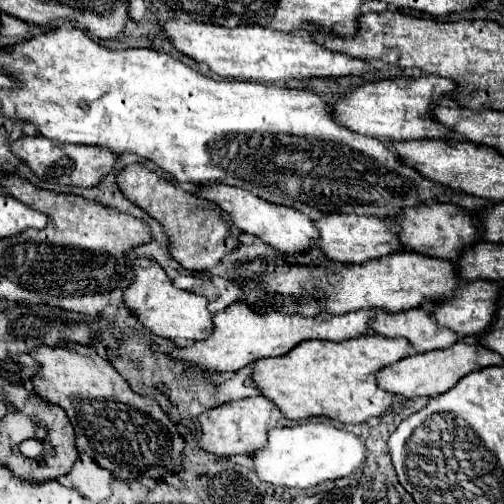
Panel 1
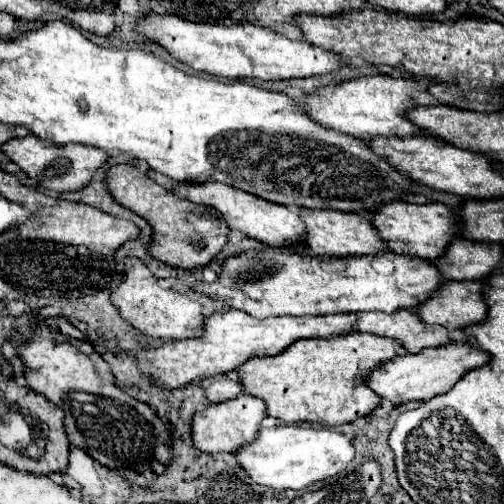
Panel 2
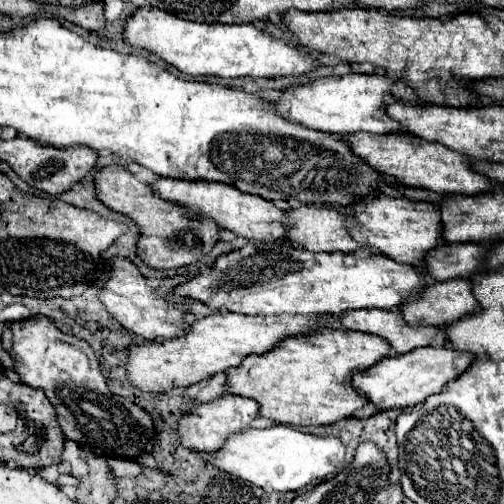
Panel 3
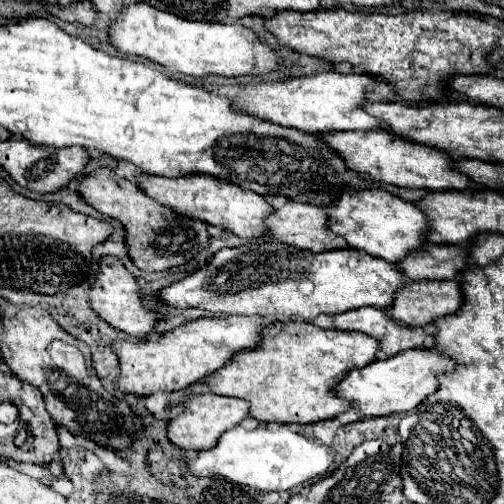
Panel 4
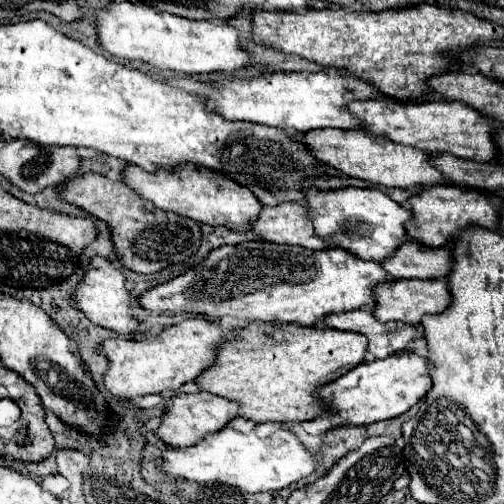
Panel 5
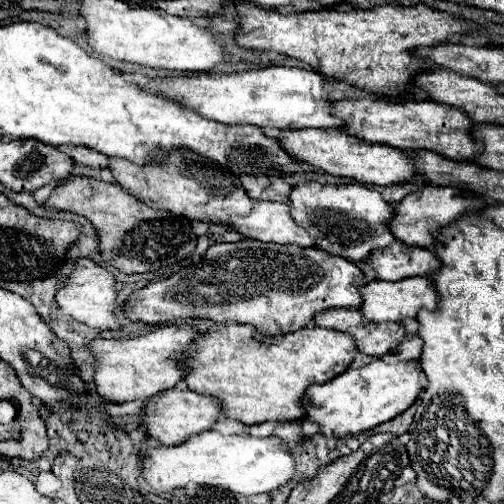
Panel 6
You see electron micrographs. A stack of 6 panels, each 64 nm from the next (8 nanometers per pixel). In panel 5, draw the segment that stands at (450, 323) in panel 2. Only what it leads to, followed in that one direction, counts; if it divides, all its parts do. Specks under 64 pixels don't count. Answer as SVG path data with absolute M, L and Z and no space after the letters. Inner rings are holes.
M394 280L392 284L378 284L376 286L376 304L372 306L372 312L376 312L378 320L398 320L406 324L420 324L420 318L424 314L440 314L450 304L450 292L446 280Z

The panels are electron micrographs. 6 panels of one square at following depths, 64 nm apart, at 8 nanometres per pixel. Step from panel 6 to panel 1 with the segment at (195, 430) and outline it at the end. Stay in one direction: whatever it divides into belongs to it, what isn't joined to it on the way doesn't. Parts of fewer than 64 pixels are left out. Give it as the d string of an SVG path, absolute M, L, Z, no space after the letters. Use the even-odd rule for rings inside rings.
M260 394L242 398L242 400L234 400L234 402L226 402L218 408L212 408L212 410L204 412L204 416L200 416L200 420L198 420L200 430L202 430L198 444L200 444L200 448L204 448L206 452L212 452L216 456L252 454L266 444L266 430L268 430L266 424L270 420L272 412L276 412L274 404Z

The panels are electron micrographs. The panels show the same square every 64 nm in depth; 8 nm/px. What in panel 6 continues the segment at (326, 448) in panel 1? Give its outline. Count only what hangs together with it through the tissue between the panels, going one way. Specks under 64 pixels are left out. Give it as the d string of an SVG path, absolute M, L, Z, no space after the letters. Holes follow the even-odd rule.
M214 430L190 436L178 446L154 446L144 452L140 466L152 494L172 492L186 486L210 486L230 490L242 496L254 496L284 486L294 476L294 458L282 446L280 438L254 438L236 434L218 434Z

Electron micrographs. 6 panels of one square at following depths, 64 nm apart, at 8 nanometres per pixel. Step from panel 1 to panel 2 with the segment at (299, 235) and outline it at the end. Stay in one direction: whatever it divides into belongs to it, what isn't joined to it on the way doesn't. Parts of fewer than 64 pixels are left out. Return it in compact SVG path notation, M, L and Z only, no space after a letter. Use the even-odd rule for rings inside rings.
M184 182L178 184L174 188L168 188L168 192L176 194L176 196L184 196L186 200L194 202L194 204L202 204L202 206L210 206L214 208L228 224L230 230L240 230L246 236L264 242L268 246L290 246L300 242L302 234L304 234L304 224L300 220L300 216L292 210L288 210L286 206L280 204L272 204L264 198L258 198L250 192L242 192L236 190L228 184L220 184L220 182L204 182L204 184L194 184L194 182Z

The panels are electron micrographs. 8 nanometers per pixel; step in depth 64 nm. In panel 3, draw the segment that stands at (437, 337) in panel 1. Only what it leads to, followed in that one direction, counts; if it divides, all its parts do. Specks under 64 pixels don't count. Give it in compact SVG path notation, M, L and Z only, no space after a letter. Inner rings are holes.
M362 308L340 316L340 324L346 330L360 330L382 336L396 354L406 354L414 348L428 346L436 336L444 338L442 328L434 326L410 326L404 322L398 310Z

